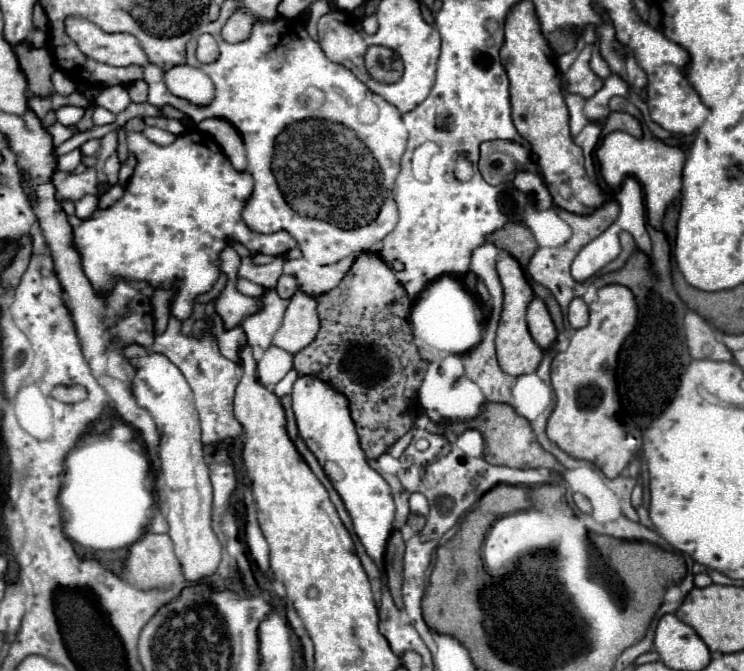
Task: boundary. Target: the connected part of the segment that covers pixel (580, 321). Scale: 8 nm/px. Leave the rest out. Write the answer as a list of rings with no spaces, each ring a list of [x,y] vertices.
[[[582,298],[572,300],[568,308],[568,322],[572,328],[584,328],[584,324],[588,324],[588,306]]]

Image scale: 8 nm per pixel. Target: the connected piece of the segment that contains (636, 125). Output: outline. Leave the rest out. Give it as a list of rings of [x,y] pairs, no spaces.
[[[610,112],[608,114],[606,122],[602,124],[602,134],[604,132],[614,132],[614,130],[622,130],[622,132],[628,132],[628,134],[638,136],[638,138],[642,136],[640,122],[634,116],[626,114],[626,112]]]

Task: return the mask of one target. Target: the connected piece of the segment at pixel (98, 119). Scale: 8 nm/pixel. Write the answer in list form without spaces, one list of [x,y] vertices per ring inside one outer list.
[[[94,108],[94,124],[96,126],[104,126],[104,124],[110,124],[114,120],[116,120],[116,116],[112,112],[108,112],[104,108]]]

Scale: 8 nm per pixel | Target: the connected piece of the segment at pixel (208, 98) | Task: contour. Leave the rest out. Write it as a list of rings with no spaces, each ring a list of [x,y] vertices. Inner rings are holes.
[[[188,64],[176,66],[164,73],[164,81],[174,96],[184,96],[190,104],[208,106],[214,100],[212,80],[200,68],[192,68]]]

